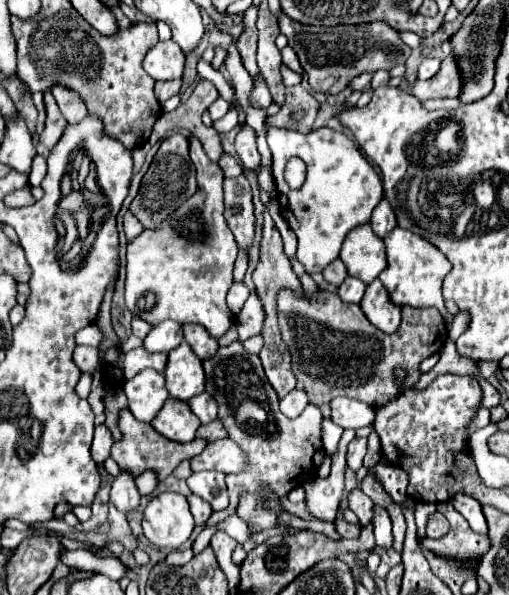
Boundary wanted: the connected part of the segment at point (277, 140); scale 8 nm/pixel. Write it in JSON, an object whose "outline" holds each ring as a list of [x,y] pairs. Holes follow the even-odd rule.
{"outline":[[[268,127],[268,147],[274,155],[274,181],[284,219],[296,233],[296,259],[308,274],[322,273],[340,253],[346,233],[370,221],[372,209],[382,199],[382,181],[374,167],[360,155],[354,141],[344,133],[320,127],[312,133],[296,133]],[[290,157],[300,157],[306,167],[306,183],[292,191],[284,181],[284,167]]]}

